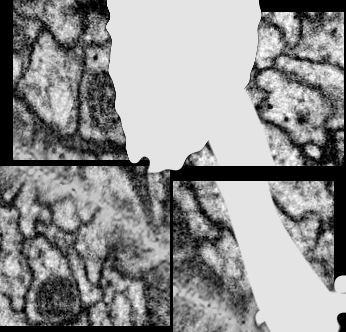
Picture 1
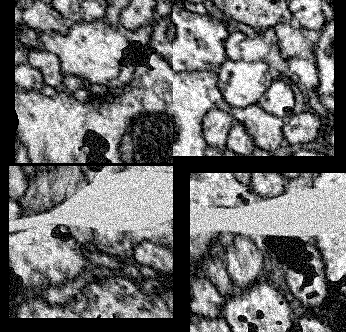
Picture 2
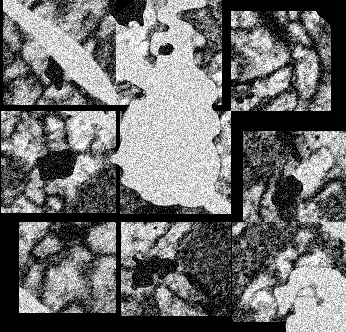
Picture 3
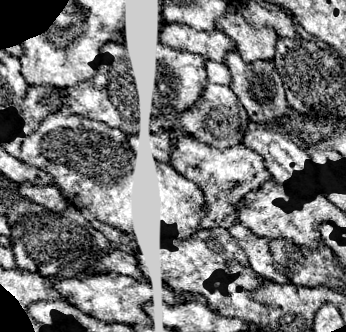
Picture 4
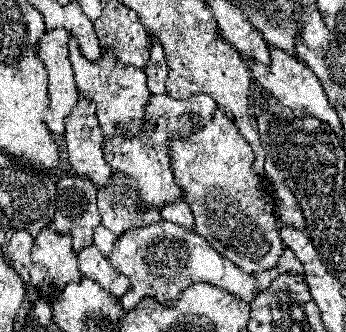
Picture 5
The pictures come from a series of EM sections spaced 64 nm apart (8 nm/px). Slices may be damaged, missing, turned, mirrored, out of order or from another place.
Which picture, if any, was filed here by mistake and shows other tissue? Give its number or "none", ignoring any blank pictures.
2

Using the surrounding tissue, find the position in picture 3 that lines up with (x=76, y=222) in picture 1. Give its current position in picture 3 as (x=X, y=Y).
(x=88, y=138)

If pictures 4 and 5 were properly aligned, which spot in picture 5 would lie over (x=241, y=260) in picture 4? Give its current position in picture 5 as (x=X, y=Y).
(x=169, y=55)

